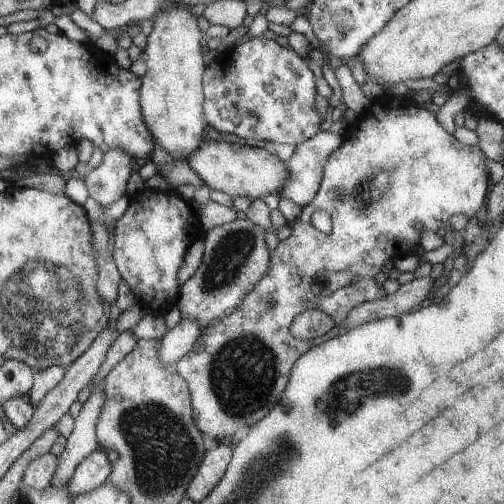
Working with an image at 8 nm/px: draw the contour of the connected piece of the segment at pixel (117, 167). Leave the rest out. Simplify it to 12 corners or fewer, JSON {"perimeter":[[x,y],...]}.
{"perimeter":[[103,152],[82,179],[89,196],[108,206],[124,196],[133,172],[131,154]]}

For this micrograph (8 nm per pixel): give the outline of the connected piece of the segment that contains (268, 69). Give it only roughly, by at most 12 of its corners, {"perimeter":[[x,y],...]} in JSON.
{"perimeter":[[268,35],[203,74],[209,126],[297,145],[319,131],[305,59]]}

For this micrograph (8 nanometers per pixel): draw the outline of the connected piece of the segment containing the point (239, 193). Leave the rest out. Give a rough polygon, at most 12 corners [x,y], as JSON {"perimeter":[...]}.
{"perimeter":[[208,137],[186,163],[232,198],[277,193],[288,167],[266,148]]}

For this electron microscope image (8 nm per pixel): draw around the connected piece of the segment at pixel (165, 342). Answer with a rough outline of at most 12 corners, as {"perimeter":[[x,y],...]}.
{"perimeter":[[195,318],[182,319],[162,338],[159,360],[176,363],[201,335]]}

